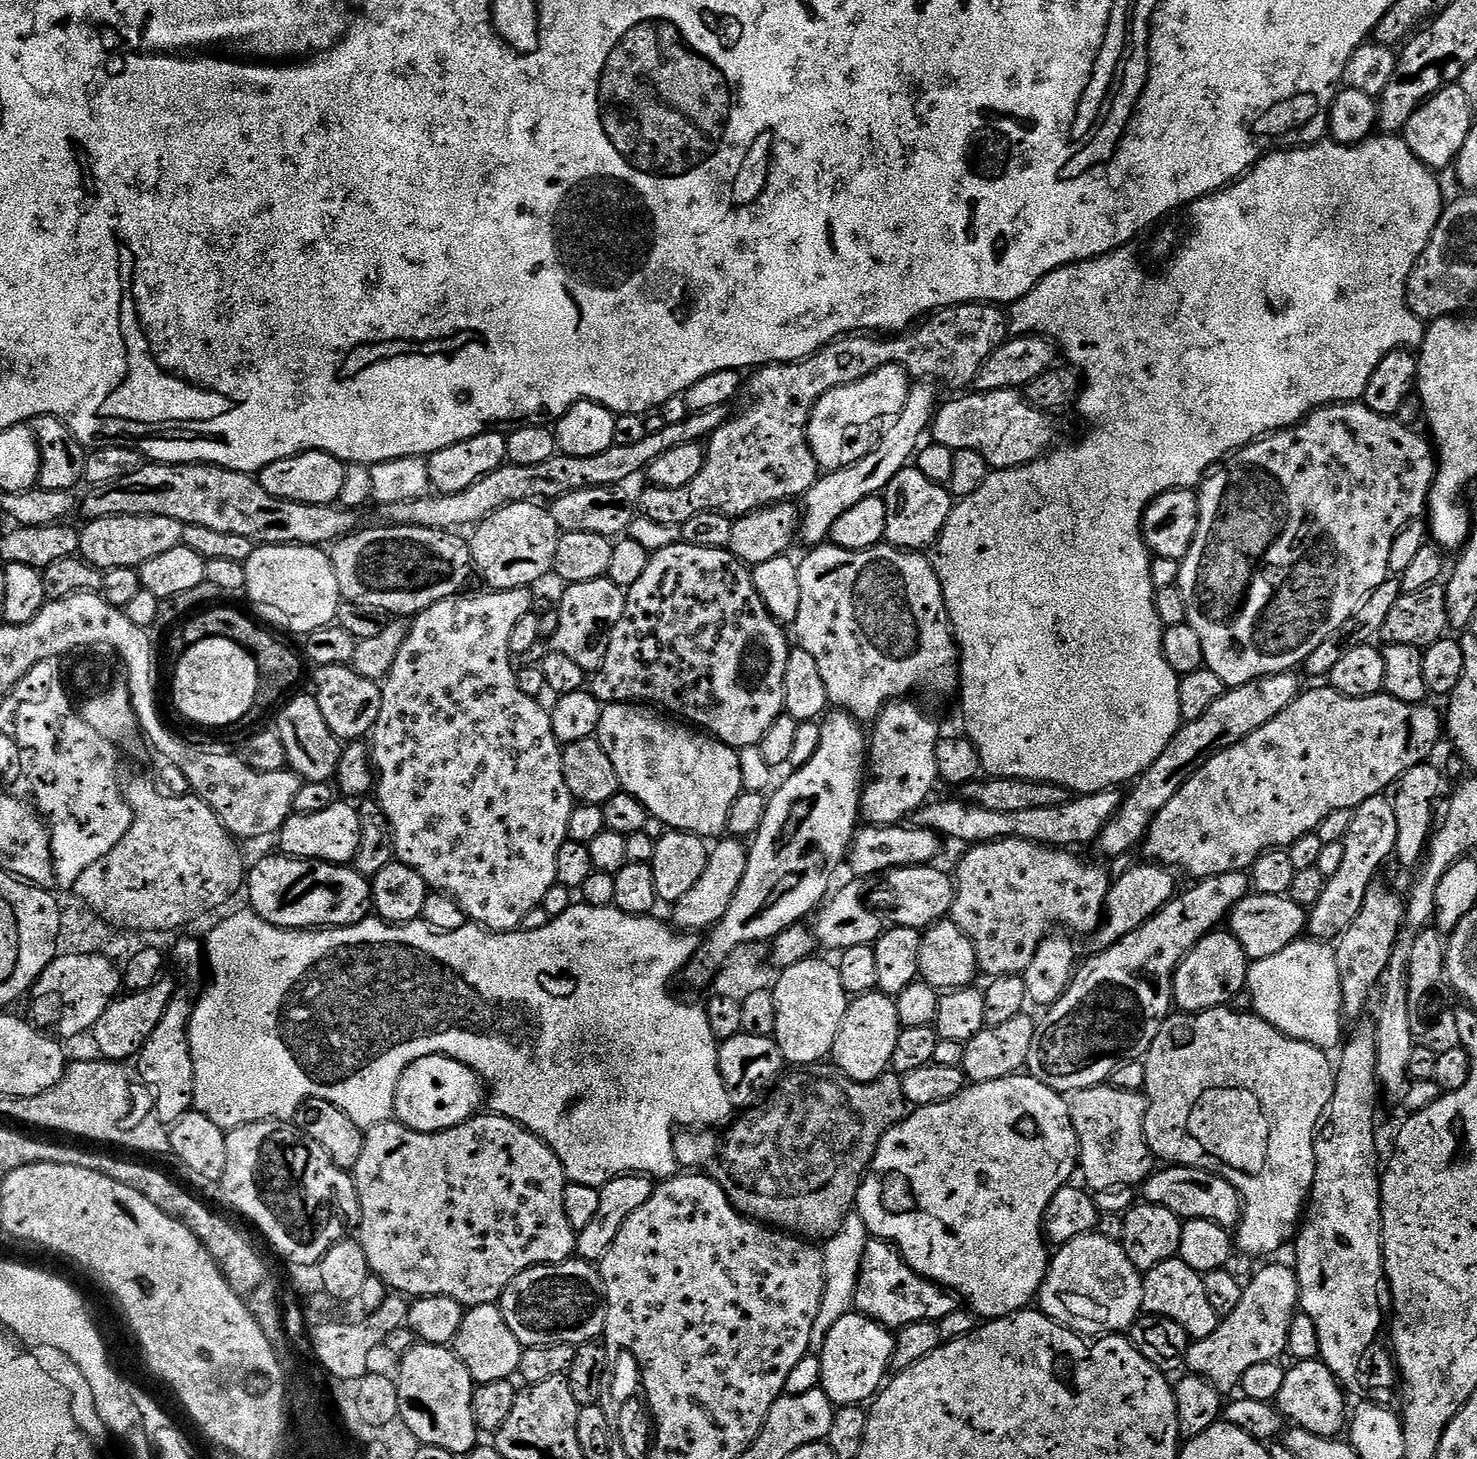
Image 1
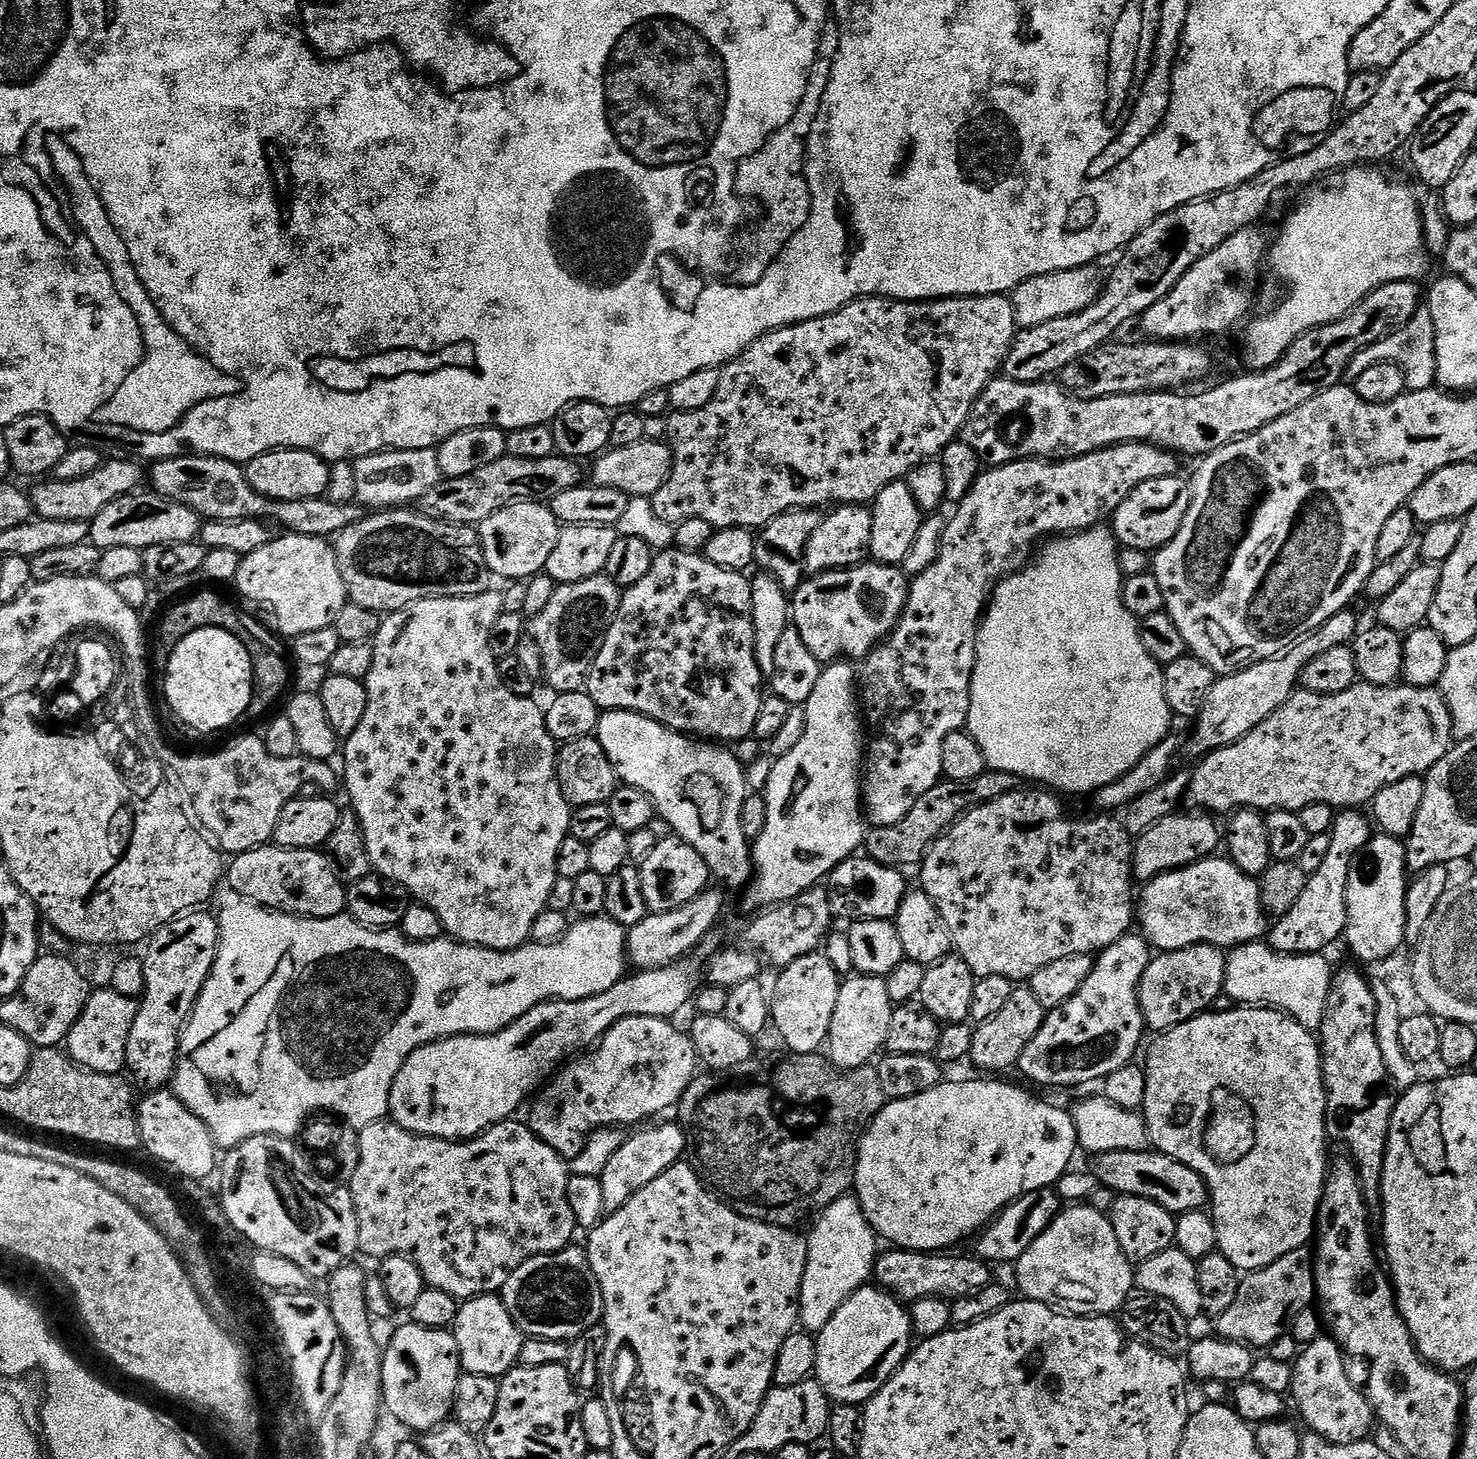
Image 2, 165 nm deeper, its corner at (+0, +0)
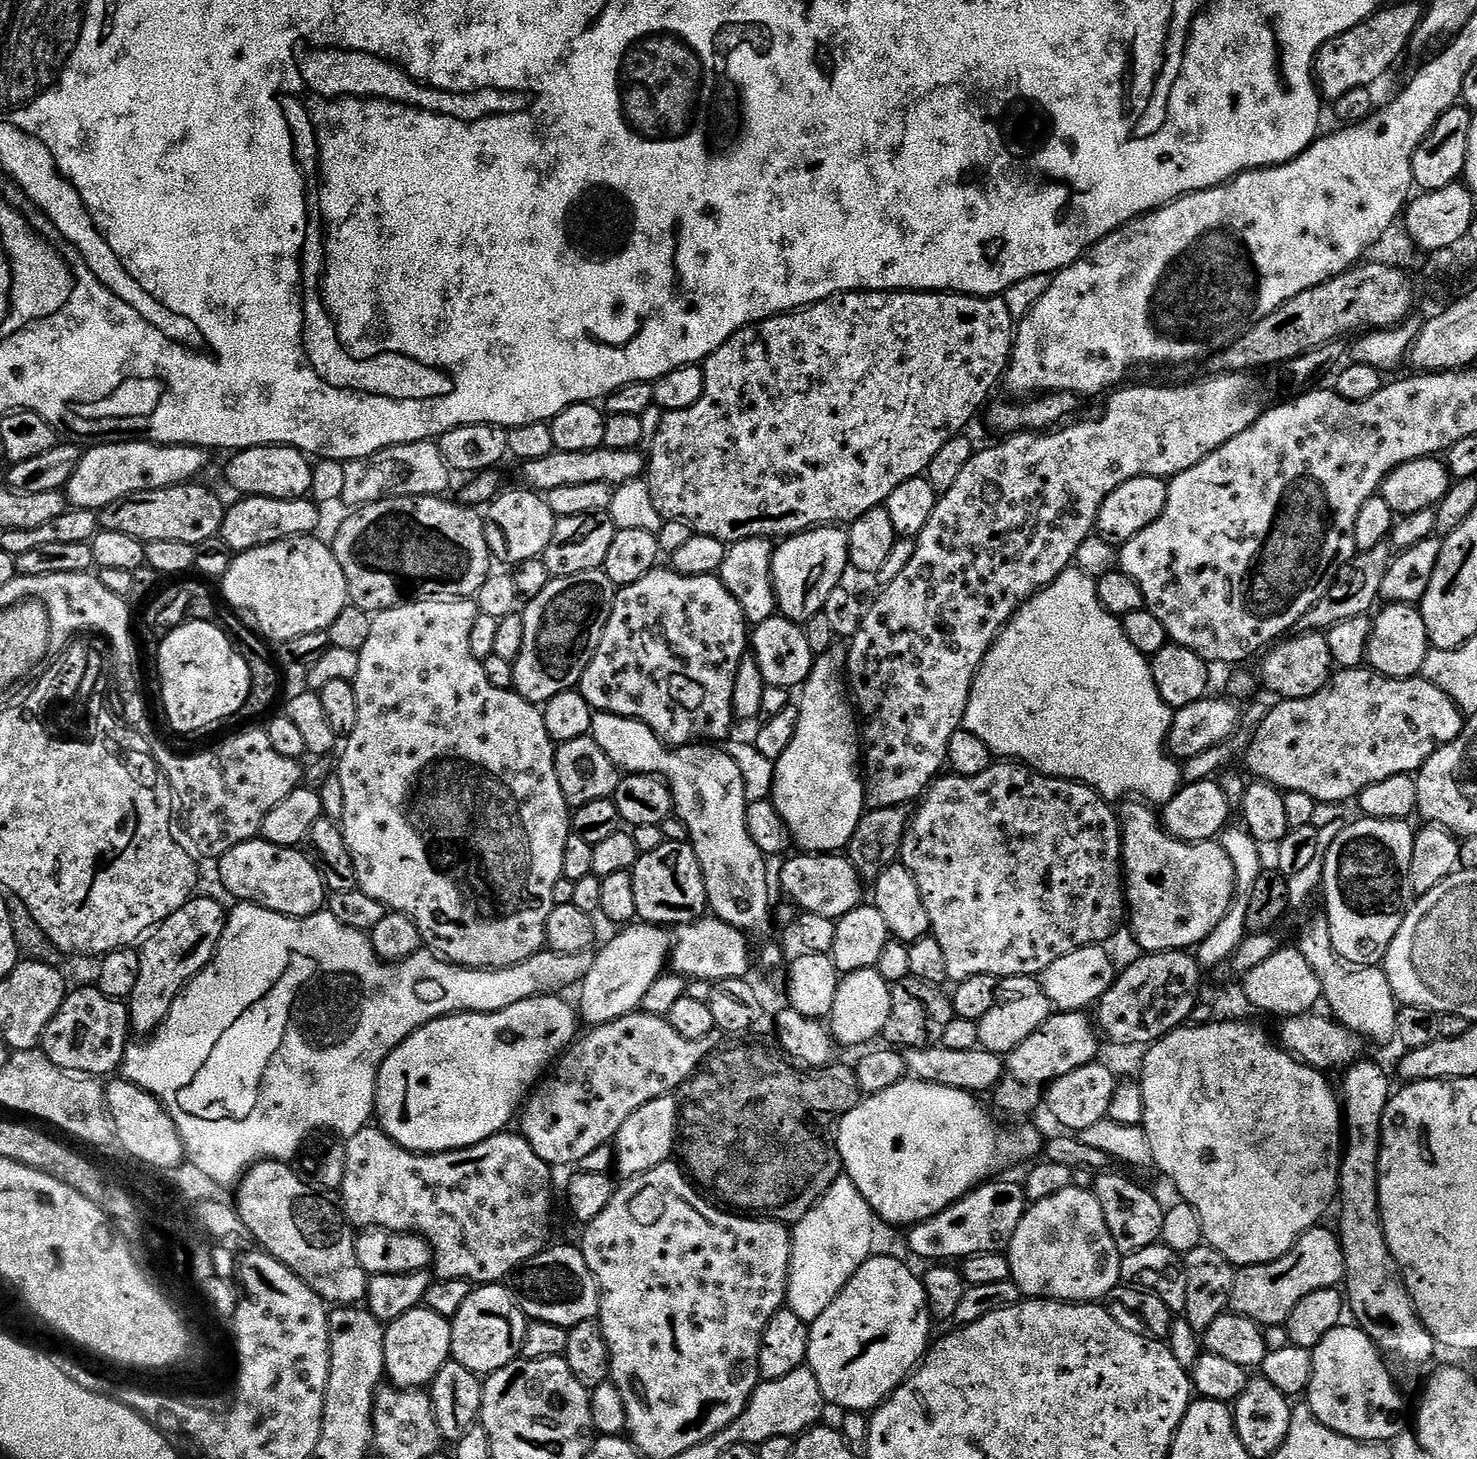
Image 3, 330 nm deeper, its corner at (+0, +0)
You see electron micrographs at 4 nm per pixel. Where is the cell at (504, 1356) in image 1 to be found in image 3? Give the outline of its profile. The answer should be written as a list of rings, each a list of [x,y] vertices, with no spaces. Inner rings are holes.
[[[482,1284],[473,1287],[470,1298],[458,1310],[452,1322],[452,1354],[466,1370],[477,1374],[491,1374],[517,1359],[524,1347],[524,1335],[529,1321],[512,1296],[511,1287],[499,1284]]]

